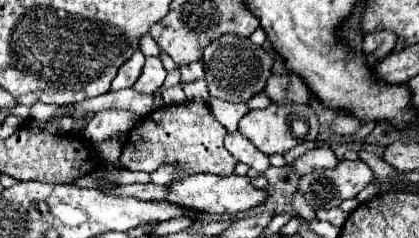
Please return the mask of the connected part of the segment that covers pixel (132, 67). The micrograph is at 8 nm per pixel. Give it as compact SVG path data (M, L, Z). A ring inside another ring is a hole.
M138 48L136 54L128 62L124 62L124 66L120 66L116 78L112 80L112 90L132 88L134 82L138 80L138 76L142 74L142 66L144 66L144 54Z

